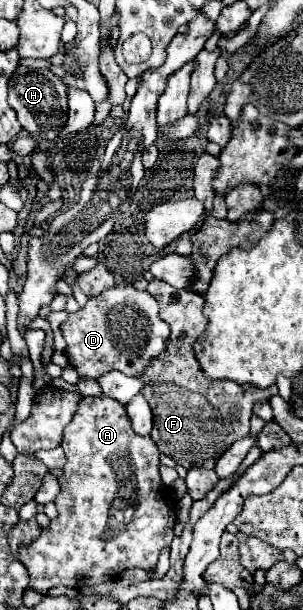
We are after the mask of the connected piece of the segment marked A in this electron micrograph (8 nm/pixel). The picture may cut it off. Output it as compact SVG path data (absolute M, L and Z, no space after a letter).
M81 398L71 424L63 432L61 448L65 450L67 464L59 476L61 492L57 496L57 520L51 520L47 530L29 546L21 548L21 562L27 566L31 582L29 588L47 592L53 586L85 588L101 584L109 578L117 578L131 568L153 570L163 548L175 538L173 526L177 520L177 504L171 488L161 482L159 476L159 450L151 436L137 436L129 424L123 404L117 400Z

